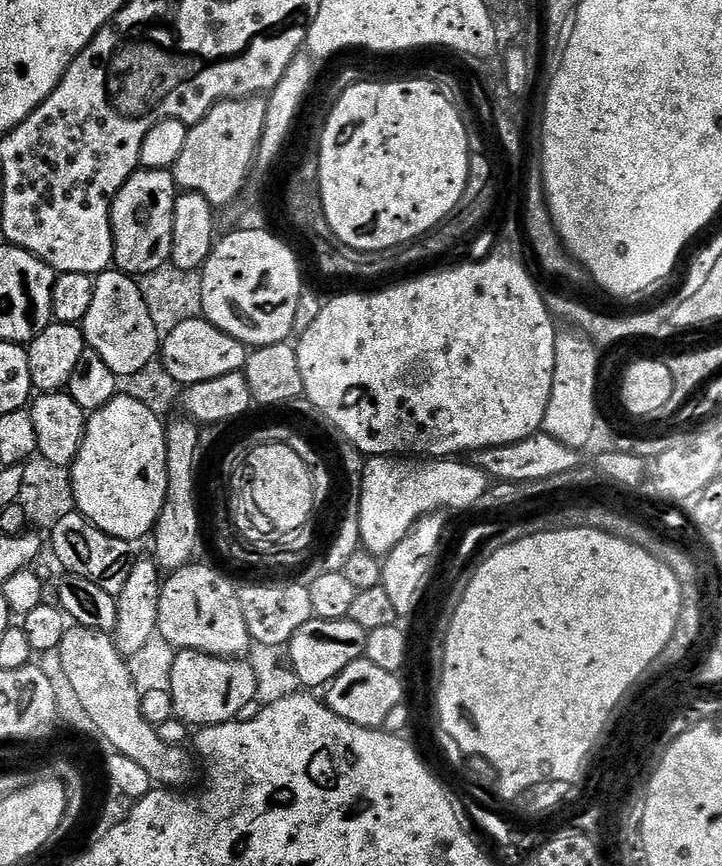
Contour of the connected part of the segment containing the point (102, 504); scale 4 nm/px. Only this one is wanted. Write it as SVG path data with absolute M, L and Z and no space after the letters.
M117 394L88 416L82 446L71 466L70 475L77 512L85 516L94 526L98 526L98 530L114 538L139 542L147 532L149 535L155 529L168 493L165 421L136 398Z

